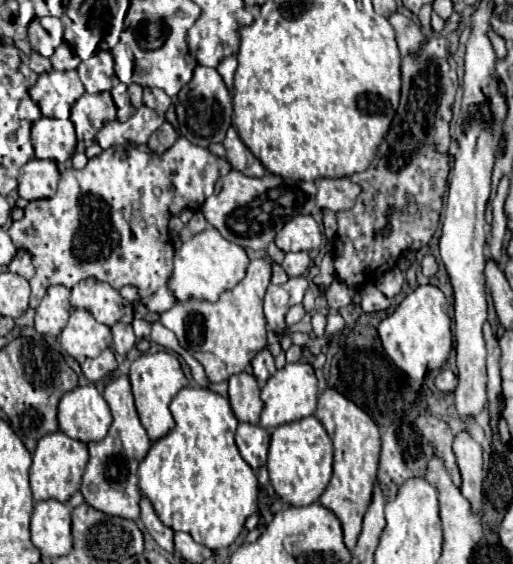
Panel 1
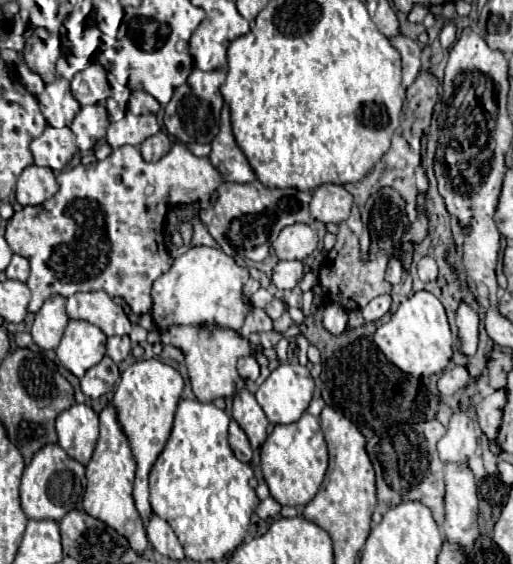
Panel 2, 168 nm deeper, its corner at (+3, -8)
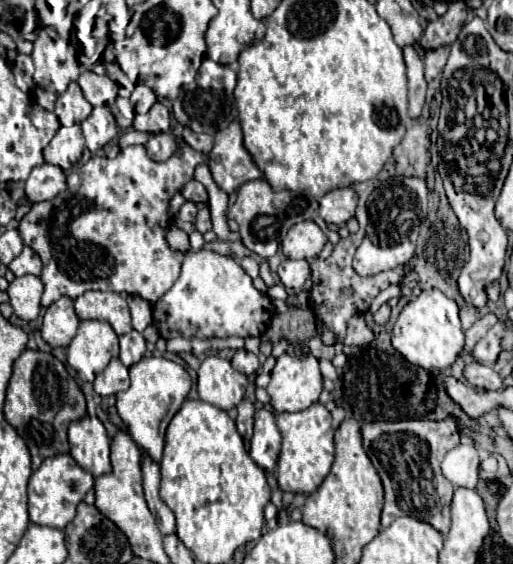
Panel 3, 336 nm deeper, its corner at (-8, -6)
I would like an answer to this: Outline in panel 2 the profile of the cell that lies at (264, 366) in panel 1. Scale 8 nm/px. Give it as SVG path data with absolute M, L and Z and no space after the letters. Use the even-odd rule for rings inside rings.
M247 355L247 357L241 357L241 361L237 363L237 371L243 379L251 379L255 381L259 377L259 363L255 361L253 355Z

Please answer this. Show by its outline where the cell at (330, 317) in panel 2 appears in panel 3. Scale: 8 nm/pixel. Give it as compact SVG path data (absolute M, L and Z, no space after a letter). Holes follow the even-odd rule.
M354 315L348 321L348 329L346 329L342 343L344 345L366 345L370 341L372 341L372 331L366 327L364 315Z

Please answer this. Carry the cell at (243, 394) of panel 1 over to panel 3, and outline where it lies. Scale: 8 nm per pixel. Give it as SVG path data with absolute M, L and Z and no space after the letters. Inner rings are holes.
M260 407L254 413L254 437L250 441L250 457L258 467L272 471L280 453L280 431L272 411Z

